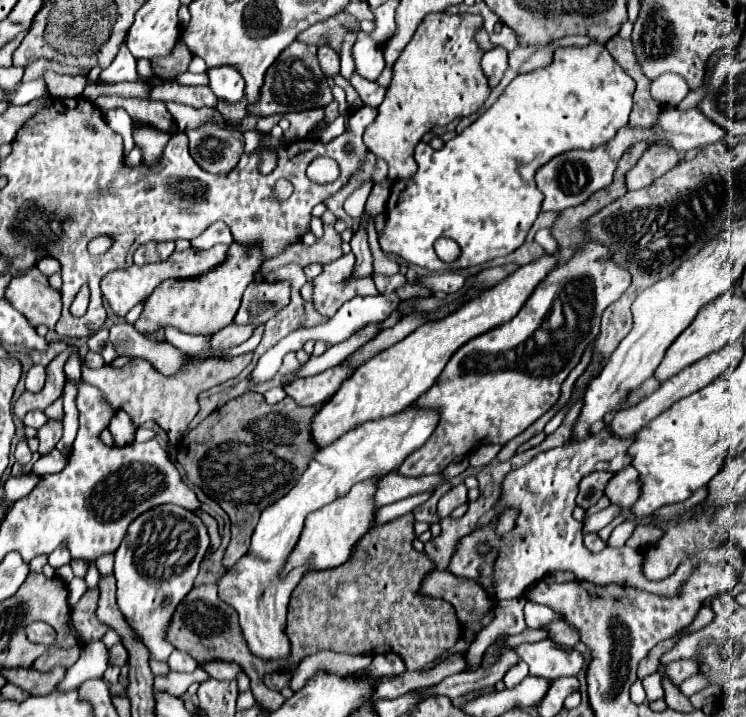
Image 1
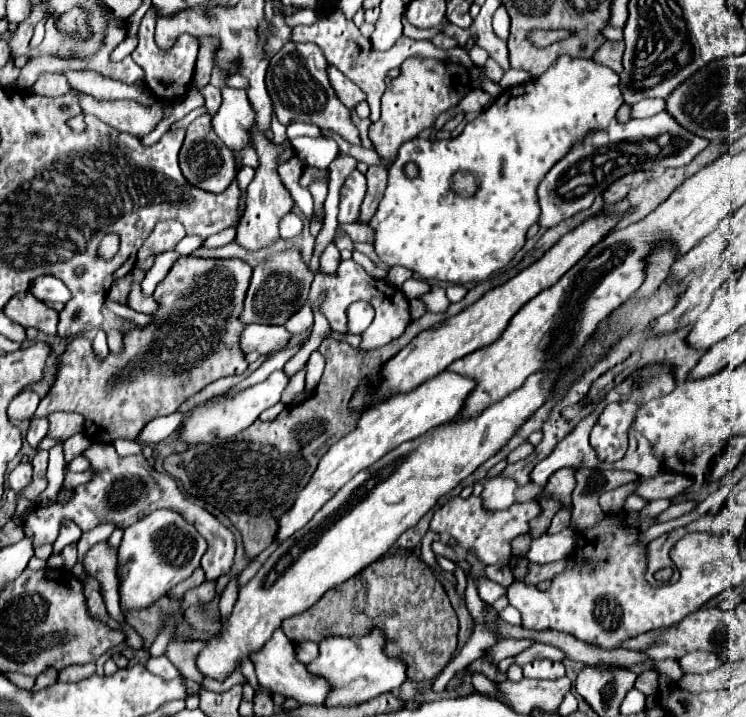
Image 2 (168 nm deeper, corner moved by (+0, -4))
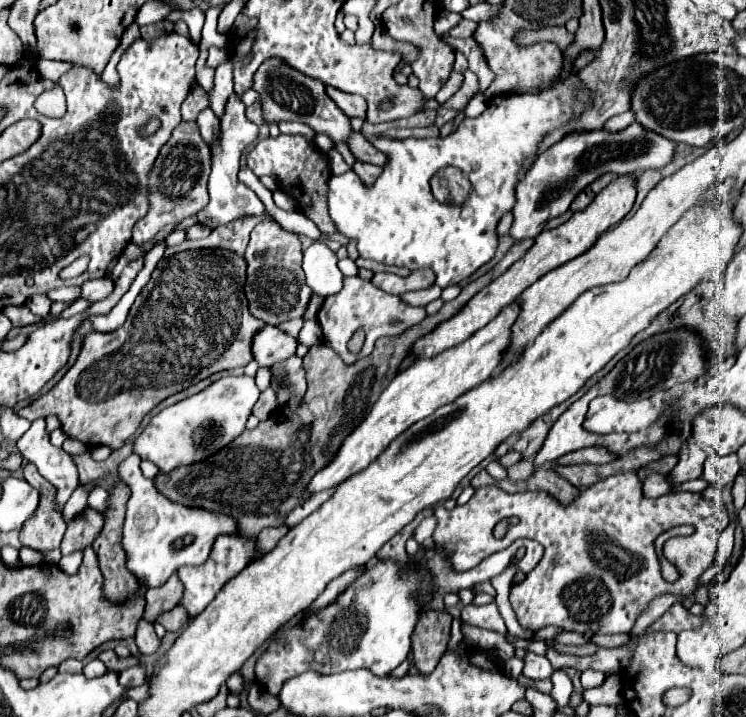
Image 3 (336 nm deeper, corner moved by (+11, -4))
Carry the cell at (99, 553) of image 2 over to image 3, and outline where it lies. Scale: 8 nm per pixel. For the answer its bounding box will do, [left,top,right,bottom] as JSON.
[61,507,101,555]

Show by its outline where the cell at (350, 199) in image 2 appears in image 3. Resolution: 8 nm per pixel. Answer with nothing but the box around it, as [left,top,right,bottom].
[327,73,585,289]

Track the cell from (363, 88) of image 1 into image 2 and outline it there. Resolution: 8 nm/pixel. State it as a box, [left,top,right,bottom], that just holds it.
[292,9,472,121]

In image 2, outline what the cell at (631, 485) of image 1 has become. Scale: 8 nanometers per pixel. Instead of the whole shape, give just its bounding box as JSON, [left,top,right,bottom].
[636,473,692,501]

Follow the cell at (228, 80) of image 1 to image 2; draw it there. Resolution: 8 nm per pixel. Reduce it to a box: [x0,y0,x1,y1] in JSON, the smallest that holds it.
[212,87,254,167]

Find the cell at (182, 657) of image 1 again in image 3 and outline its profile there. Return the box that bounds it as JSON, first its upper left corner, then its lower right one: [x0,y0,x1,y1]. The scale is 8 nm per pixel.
[119,665,145,687]

